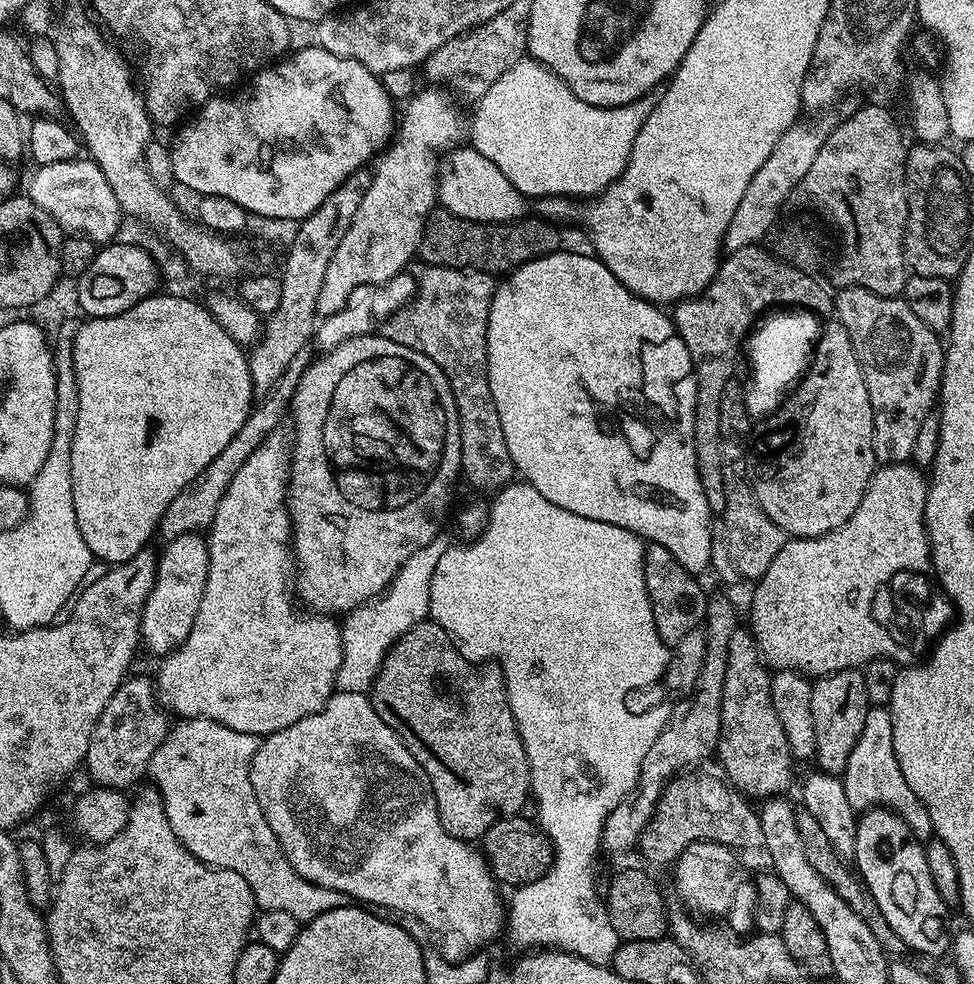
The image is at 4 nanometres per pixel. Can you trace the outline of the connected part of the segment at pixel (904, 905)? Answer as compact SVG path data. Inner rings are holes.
M870 808L857 819L858 842L854 868L865 888L878 902L878 910L886 918L890 930L898 934L905 949L913 948L924 956L940 956L951 949L953 929L948 929L950 906L942 902L934 878L930 878L930 869L926 867L924 844L898 818L898 814L886 808Z

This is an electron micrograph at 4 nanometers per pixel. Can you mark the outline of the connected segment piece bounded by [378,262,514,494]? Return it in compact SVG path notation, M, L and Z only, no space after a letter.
M423 262L413 263L410 275L416 279L412 303L401 312L393 312L379 325L379 335L390 342L398 342L398 346L410 346L410 350L426 354L426 358L446 374L446 382L450 382L450 390L454 394L454 406L458 410L463 479L468 479L484 492L495 493L514 476L506 434L502 434L502 422L488 381L488 323L497 281L490 272L443 268Z

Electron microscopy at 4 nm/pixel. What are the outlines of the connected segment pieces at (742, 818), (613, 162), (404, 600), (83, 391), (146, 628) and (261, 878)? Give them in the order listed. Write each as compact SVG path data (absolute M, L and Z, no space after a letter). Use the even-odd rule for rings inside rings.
M713 766L709 772L704 770L688 770L676 777L664 788L660 801L656 803L656 813L640 836L638 852L641 852L652 864L675 865L684 850L695 840L724 844L736 855L737 859L749 873L759 874L769 871L772 867L769 847L766 846L762 832L762 822L754 807L741 793L737 792L722 775L719 767Z
M525 58L514 62L486 94L475 101L476 113L470 116L470 144L490 158L506 178L522 193L525 198L543 198L546 196L567 196L569 198L591 198L606 191L626 170L630 150L634 150L634 138L642 130L642 122L650 118L650 110L660 100L661 89L651 88L642 98L633 104L623 104L613 108L590 106L582 98L574 95L570 89L552 73L551 68L537 60Z
M435 536L429 544L422 546L422 550L410 554L410 558L406 558L406 562L385 591L343 617L340 624L342 666L336 679L339 691L367 693L378 678L388 651L414 625L429 619L430 581L434 578L434 570L437 569L442 554L446 554L450 547L450 540L447 540L446 536Z
M153 294L116 317L88 318L83 322L85 324L75 331L72 338L74 374L78 382L78 426L74 430L74 442L70 450L74 514L78 530L82 530L82 538L86 538L86 546L93 557L111 566L134 558L134 554L149 547L148 539L157 535L162 514L166 514L166 506L170 506L170 502L178 498L187 484L195 482L198 474L202 474L202 470L206 470L206 466L210 466L210 462L214 462L214 458L218 458L218 454L222 454L222 450L230 446L234 434L242 430L254 407L254 393L245 349L234 342L234 338L230 338L230 334L226 334L222 326L218 326L216 319L208 313L207 307L199 299Z
M187 532L186 534L179 536L174 540L167 541L163 545L164 553L161 551L158 556L156 564L156 577L154 578L154 586L150 590L150 594L146 598L144 603L144 609L142 610L142 622L140 623L140 639L143 647L149 648L150 651L156 655L156 658L163 658L168 655L169 652L175 652L180 647L180 643L190 634L190 626L194 626L194 618L198 618L198 606L202 606L202 594L206 594L206 578L210 574L210 554L208 553L208 541L201 533Z
M206 718L185 719L180 725L173 727L168 737L154 750L152 760L148 764L147 775L152 776L151 783L164 801L166 818L170 828L204 864L212 868L234 870L246 878L250 890L256 899L257 909L286 910L295 920L307 922L326 914L326 910L347 908L350 898L338 890L327 889L321 884L311 884L290 864L286 854L280 847L278 838L266 822L266 814L262 814L262 806L254 794L254 786L250 782L250 766L254 754L258 750L261 737L242 734L242 730L230 730L230 726L222 726Z

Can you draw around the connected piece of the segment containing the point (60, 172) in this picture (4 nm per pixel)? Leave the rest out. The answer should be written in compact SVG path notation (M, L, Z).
M77 158L66 162L42 164L35 169L32 181L26 188L26 195L33 200L50 218L58 222L65 233L73 236L90 238L98 246L115 241L120 232L122 213L118 206L118 198L114 198L114 190L110 190L110 182L102 174L102 170L91 158Z

